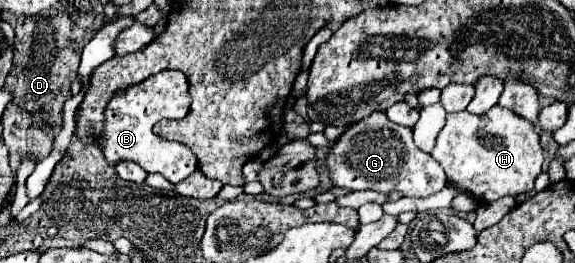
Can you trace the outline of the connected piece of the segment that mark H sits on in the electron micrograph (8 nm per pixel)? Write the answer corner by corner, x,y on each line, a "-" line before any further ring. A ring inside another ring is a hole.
501,105
489,109
485,117
469,111
449,113
431,155
437,157
449,181
469,191
481,203
491,203
505,195
517,197
533,189
533,181
543,167
543,149
535,127
511,109
501,109

